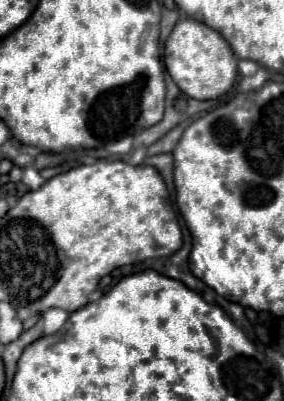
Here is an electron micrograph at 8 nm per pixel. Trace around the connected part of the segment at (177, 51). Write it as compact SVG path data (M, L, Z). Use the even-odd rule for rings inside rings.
M192 18L180 20L164 44L164 64L176 86L196 100L212 100L228 92L236 80L238 58L220 32Z

